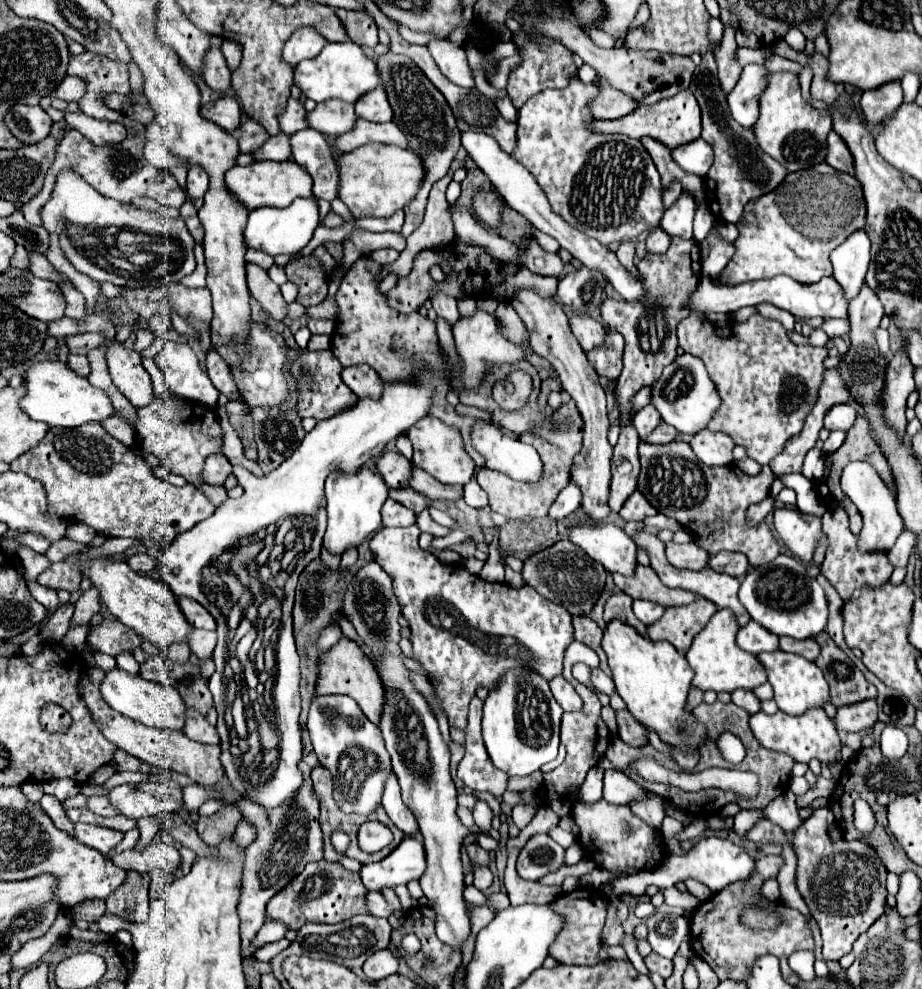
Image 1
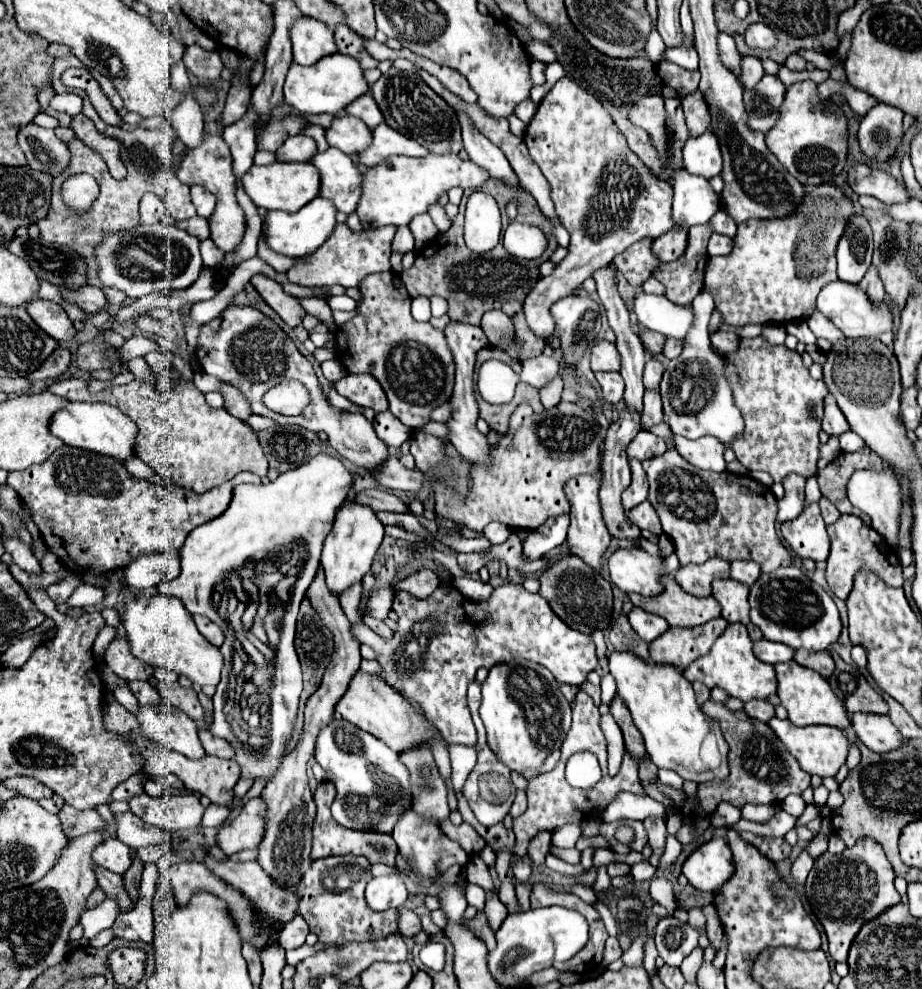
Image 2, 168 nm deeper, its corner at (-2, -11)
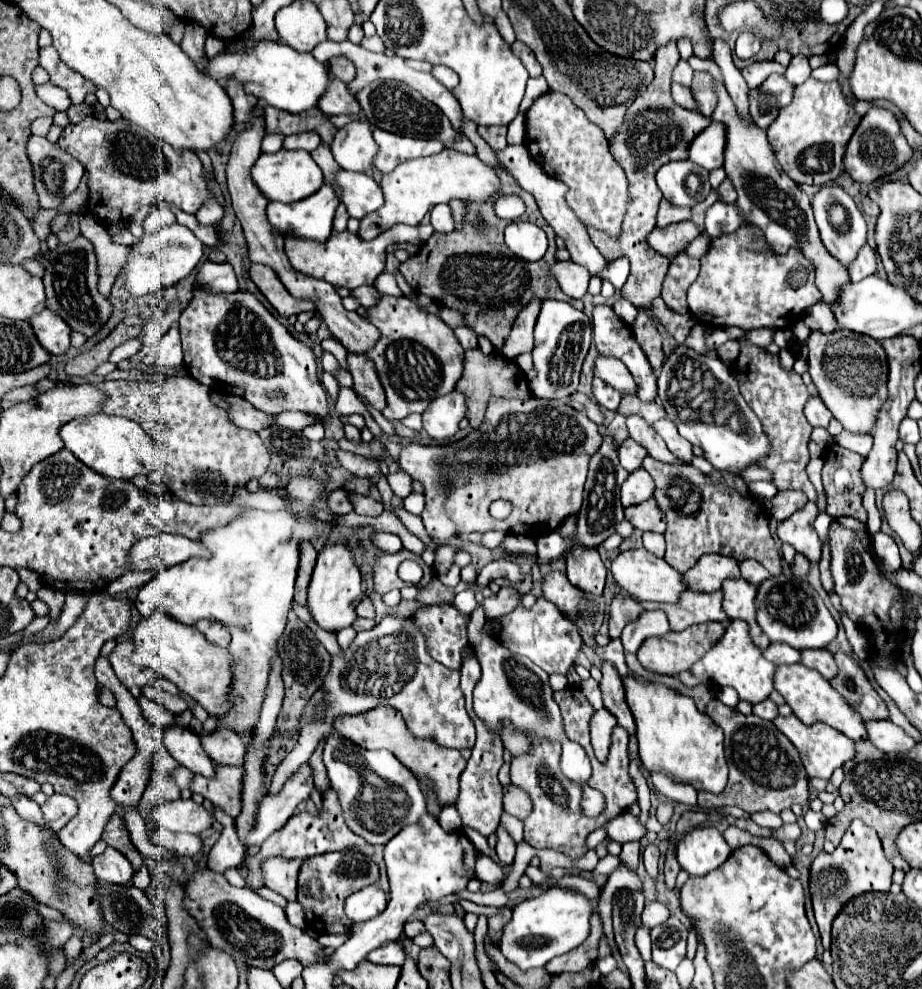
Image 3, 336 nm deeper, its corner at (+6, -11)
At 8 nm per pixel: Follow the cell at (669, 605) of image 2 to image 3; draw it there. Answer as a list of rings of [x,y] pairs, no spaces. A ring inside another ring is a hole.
[[[684,591],[676,603],[648,603],[648,601],[638,601],[638,603],[646,611],[662,609],[668,615],[668,623],[672,631],[684,631],[694,623],[728,619],[722,611],[722,591],[714,591],[714,593]]]

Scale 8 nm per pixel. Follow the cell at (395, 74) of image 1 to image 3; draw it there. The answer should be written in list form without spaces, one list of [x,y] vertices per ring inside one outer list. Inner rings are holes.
[[[400,81],[370,83],[368,87],[364,87],[356,93],[356,99],[358,99],[366,119],[374,127],[380,127],[380,129],[396,133],[396,135],[416,137],[416,139],[438,139],[448,149],[456,149],[460,153],[476,153],[476,149],[472,147],[472,143],[468,139],[464,139],[462,135],[456,135],[456,131],[452,131],[448,117],[436,105],[428,103],[418,91],[412,91],[408,85],[404,85]]]

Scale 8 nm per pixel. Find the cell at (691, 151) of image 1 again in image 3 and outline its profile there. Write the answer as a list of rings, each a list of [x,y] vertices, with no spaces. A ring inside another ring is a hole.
[[[712,121],[704,131],[700,131],[690,147],[688,147],[688,161],[704,167],[706,171],[718,169],[724,163],[724,127]]]

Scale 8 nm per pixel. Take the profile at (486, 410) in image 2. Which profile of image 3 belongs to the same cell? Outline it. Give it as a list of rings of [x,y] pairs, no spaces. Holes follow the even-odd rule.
[[[470,349],[464,353],[464,373],[460,381],[456,383],[458,391],[464,391],[468,399],[468,421],[472,429],[480,427],[484,421],[486,407],[492,397],[502,397],[502,399],[530,399],[530,387],[526,375],[516,367],[516,363],[504,355],[498,355],[496,351],[490,355],[484,355],[480,349]]]

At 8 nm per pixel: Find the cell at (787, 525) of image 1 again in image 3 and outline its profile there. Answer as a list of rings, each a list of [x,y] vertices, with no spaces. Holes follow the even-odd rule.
[[[808,501],[800,511],[796,511],[788,521],[778,523],[778,537],[782,543],[790,543],[798,553],[802,553],[810,563],[820,561],[820,539],[814,531],[814,519],[818,515],[816,503]]]

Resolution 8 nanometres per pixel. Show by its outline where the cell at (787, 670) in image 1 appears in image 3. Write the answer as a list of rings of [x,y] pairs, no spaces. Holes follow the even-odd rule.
[[[800,663],[796,665],[780,665],[774,675],[774,689],[784,697],[784,701],[790,705],[792,713],[804,723],[812,725],[816,721],[822,721],[838,731],[842,731],[846,737],[854,739],[866,739],[864,721],[858,717],[858,713],[830,687],[830,683],[818,673],[812,671]]]

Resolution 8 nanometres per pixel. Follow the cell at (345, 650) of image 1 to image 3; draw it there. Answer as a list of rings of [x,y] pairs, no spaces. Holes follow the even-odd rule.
[[[378,705],[360,715],[340,715],[340,719],[338,717],[334,719],[334,729],[360,747],[388,749],[390,753],[394,753],[396,759],[400,759],[400,763],[404,763],[404,767],[408,767],[414,775],[418,775],[418,779],[422,783],[426,783],[426,785],[434,783],[434,791],[442,805],[454,803],[454,799],[458,795],[458,777],[466,767],[466,761],[462,759],[460,751],[440,747],[434,739],[422,739],[422,737],[412,735],[406,727],[404,717],[394,707]]]

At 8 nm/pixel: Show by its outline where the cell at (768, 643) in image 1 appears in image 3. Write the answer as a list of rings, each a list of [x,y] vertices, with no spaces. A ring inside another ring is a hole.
[[[770,643],[770,645],[762,651],[762,655],[764,655],[768,661],[776,663],[776,665],[782,665],[782,663],[792,665],[792,663],[798,663],[798,659],[800,659],[800,651],[796,651],[796,649],[790,647],[790,645],[784,645],[784,643]]]

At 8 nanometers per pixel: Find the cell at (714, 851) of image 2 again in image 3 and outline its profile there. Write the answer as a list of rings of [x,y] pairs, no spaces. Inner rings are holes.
[[[696,827],[678,843],[678,863],[694,877],[704,877],[718,869],[730,855],[730,847],[716,827]]]

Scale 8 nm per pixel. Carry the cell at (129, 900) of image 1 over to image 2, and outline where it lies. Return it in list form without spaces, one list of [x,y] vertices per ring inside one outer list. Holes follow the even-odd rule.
[[[132,849],[132,855],[134,855],[134,863],[132,867],[124,873],[124,887],[128,891],[128,895],[138,901],[138,889],[140,889],[140,879],[142,879],[142,871],[144,871],[144,863],[136,857],[136,851]]]

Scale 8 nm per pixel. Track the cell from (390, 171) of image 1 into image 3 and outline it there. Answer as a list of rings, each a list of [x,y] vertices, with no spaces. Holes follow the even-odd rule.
[[[444,149],[432,157],[418,157],[400,163],[392,173],[382,175],[380,189],[384,193],[384,205],[378,211],[368,213],[360,219],[358,235],[362,239],[374,239],[376,235],[388,231],[392,225],[406,223],[418,225],[430,207],[438,203],[448,203],[450,199],[472,199],[486,201],[498,193],[500,181],[492,167],[484,165],[476,155],[464,155],[454,149]]]

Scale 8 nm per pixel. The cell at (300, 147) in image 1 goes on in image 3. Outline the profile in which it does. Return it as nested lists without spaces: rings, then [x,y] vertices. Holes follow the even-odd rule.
[[[340,169],[332,181],[324,179],[324,185],[330,185],[334,189],[336,197],[346,205],[348,215],[356,219],[362,219],[384,203],[378,183],[366,173]]]

